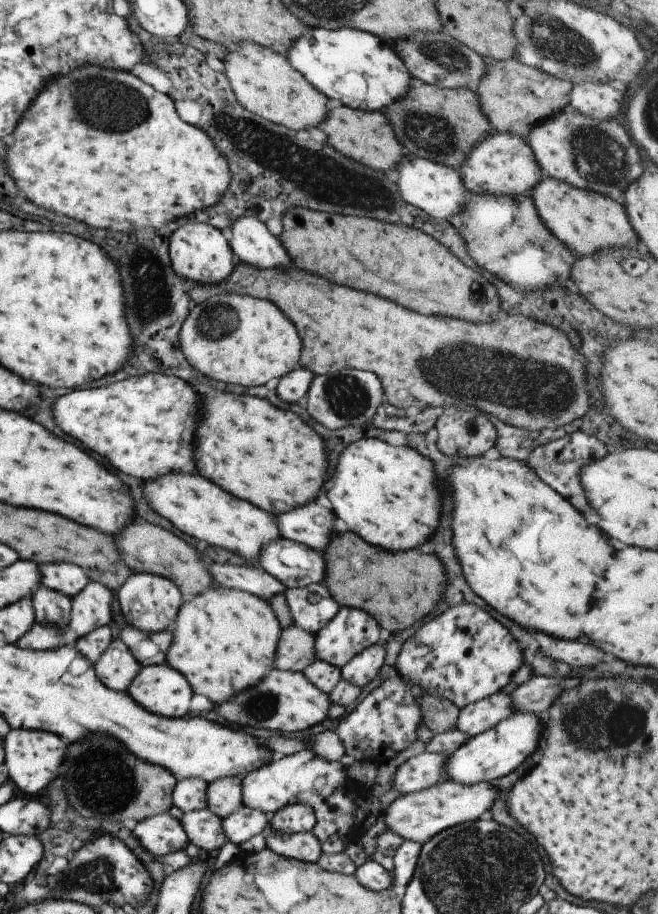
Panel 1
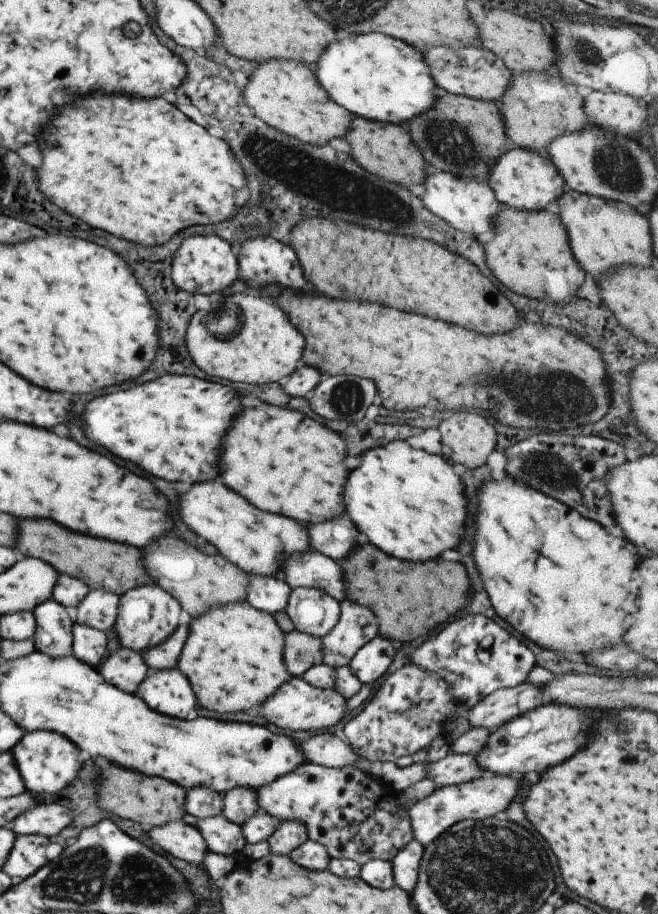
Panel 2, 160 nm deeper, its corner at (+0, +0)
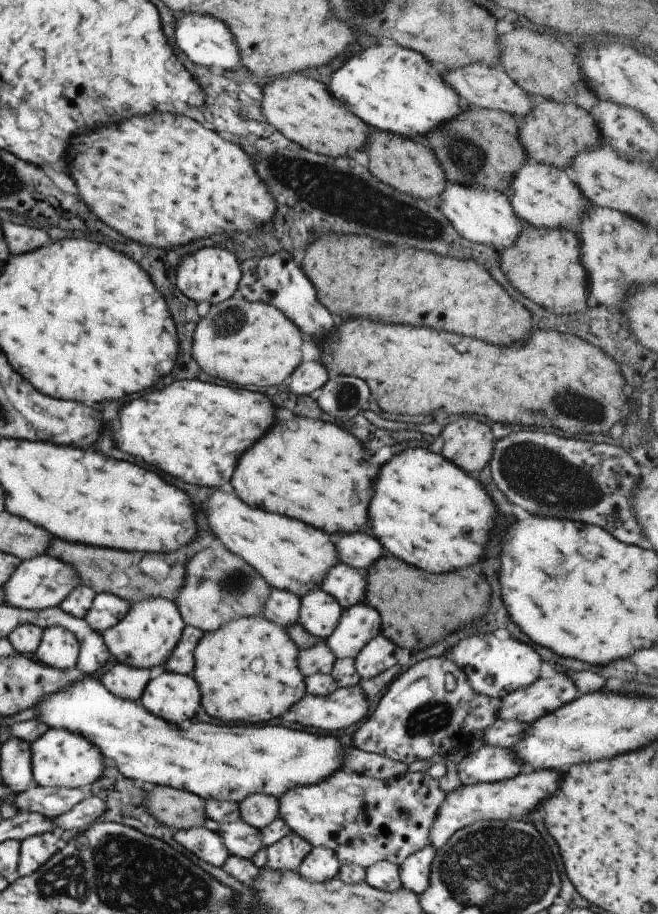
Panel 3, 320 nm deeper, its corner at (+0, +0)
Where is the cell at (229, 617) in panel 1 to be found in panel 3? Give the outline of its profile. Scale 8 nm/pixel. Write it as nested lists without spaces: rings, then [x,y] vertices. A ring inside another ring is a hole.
[[[263,616],[233,619],[210,633],[204,633],[193,651],[191,672],[201,694],[201,708],[225,724],[261,724],[283,714],[305,693],[304,676],[297,666],[298,648],[285,628]]]

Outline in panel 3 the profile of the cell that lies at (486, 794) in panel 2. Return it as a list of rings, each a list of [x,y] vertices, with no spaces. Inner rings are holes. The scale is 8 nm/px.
[[[539,769],[519,772],[502,781],[463,785],[455,791],[446,792],[428,832],[430,844],[436,850],[443,846],[456,830],[477,821],[519,821],[525,814],[533,812],[537,804],[541,804],[547,796],[551,796],[557,790],[557,786],[557,772]]]

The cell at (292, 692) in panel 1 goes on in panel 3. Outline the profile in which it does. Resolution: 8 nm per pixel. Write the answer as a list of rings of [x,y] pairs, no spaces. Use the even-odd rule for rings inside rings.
[[[359,685],[339,686],[331,694],[325,696],[313,696],[305,693],[297,701],[297,704],[293,704],[281,716],[281,720],[297,722],[297,724],[302,724],[303,726],[311,726],[311,728],[317,728],[317,730],[323,730],[323,732],[335,732],[339,728],[343,730],[343,728],[345,729],[347,726],[363,720],[363,717],[367,714],[367,708],[369,708],[369,704]]]

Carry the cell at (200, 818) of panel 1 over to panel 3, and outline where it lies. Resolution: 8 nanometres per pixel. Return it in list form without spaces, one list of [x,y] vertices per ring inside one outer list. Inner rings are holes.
[[[241,820],[232,823],[221,823],[217,830],[225,848],[231,855],[249,859],[265,848],[258,829]]]

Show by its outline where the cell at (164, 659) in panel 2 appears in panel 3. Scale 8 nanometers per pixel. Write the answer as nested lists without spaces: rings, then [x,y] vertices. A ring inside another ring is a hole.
[[[185,625],[177,646],[163,664],[164,670],[182,675],[191,674],[194,665],[193,651],[203,635],[202,630]]]

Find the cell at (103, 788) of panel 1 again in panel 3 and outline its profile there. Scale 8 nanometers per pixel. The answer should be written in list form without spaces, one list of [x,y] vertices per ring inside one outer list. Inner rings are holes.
[[[159,786],[146,792],[146,809],[173,832],[202,826],[207,819],[202,798],[190,792],[179,792]]]

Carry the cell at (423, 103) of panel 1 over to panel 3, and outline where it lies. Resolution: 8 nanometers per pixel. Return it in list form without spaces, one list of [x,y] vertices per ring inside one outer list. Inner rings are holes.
[[[463,108],[454,119],[433,129],[427,140],[447,181],[507,193],[514,172],[527,162],[525,149],[518,139],[518,126],[518,118],[503,111]]]

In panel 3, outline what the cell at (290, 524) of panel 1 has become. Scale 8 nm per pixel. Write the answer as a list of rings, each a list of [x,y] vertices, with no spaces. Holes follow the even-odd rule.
[[[367,534],[341,536],[334,545],[341,563],[362,572],[369,570],[370,566],[381,558],[381,553],[385,553],[377,540]]]

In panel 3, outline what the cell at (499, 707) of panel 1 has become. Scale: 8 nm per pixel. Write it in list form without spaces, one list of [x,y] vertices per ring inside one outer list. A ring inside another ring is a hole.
[[[565,672],[556,673],[549,678],[537,677],[529,686],[501,698],[496,720],[518,720],[530,724],[541,715],[554,711],[575,698],[577,689]]]

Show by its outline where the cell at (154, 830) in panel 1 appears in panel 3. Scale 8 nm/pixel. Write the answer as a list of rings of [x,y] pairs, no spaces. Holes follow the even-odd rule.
[[[202,826],[174,831],[172,842],[178,842],[185,850],[213,866],[222,867],[231,855],[217,832]]]

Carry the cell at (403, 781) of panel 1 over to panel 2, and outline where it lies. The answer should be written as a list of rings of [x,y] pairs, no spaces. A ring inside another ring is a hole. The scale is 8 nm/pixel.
[[[447,753],[443,758],[428,765],[426,778],[435,782],[437,787],[444,787],[447,785],[460,785],[478,779],[485,774],[488,774],[488,772],[484,772],[472,754]]]

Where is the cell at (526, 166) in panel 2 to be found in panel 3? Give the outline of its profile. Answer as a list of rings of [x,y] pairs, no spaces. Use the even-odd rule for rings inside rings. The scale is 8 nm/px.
[[[527,159],[527,162],[514,172],[507,188],[506,194],[515,216],[533,227],[551,229],[561,226],[561,228],[569,228],[571,232],[575,232],[575,228],[579,226],[581,214],[590,208],[591,203],[586,200],[578,186],[571,180],[573,178],[567,170]]]

